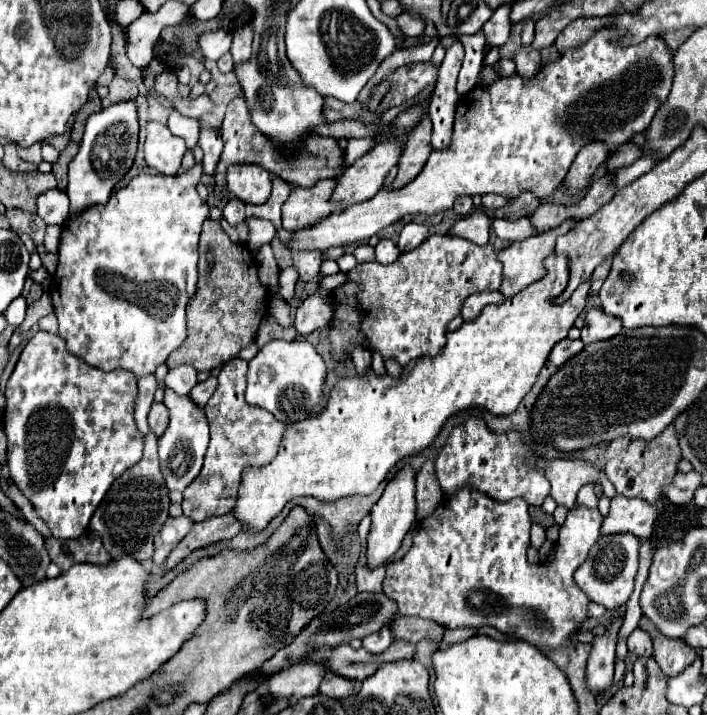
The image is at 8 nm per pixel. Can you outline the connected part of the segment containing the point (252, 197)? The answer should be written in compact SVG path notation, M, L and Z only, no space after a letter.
M232 166L228 170L228 194L246 204L264 204L270 198L272 174L262 166Z

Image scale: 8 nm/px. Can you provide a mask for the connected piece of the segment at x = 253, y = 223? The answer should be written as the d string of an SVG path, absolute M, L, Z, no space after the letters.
M248 220L250 228L250 238L248 238L248 248L260 248L262 244L272 242L276 236L274 224L270 220Z

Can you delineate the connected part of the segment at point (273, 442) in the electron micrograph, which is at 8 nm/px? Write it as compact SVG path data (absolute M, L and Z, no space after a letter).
M230 360L218 374L218 388L214 396L204 406L206 418L210 422L210 446L206 452L206 460L198 478L184 490L184 514L194 522L202 522L210 516L222 516L232 510L238 496L240 474L244 466L264 466L268 464L276 452L284 432L284 424L276 422L272 414L266 410L248 406L244 402L246 390L246 372L248 364L244 360Z

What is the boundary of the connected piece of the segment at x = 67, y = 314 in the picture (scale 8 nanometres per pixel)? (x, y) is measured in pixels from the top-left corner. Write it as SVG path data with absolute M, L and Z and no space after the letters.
M196 164L192 170L182 172L178 176L154 176L154 174L138 174L136 178L130 180L128 186L116 190L106 204L96 204L88 206L84 214L72 216L66 220L60 236L60 246L58 246L58 268L52 278L52 288L50 288L50 298L54 304L54 312L58 316L58 336L66 342L66 348L82 358L88 366L100 368L100 370L116 370L124 368L132 372L136 378L154 374L154 370L166 362L172 350L176 350L184 338L186 338L186 304L196 292L196 282L198 282L198 270L196 270L196 260L198 260L198 238L202 230L202 222L208 218L208 204L198 196L196 192L196 182L202 176L202 164Z

